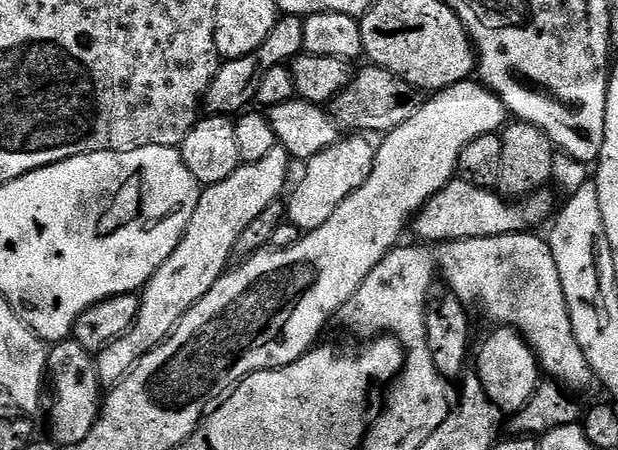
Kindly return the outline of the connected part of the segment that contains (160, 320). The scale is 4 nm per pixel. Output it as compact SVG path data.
M277 147L273 151L269 151L269 155L265 155L265 159L257 159L257 163L248 165L240 164L239 168L233 171L233 175L229 175L229 179L221 179L221 183L208 185L200 192L197 211L193 211L193 219L189 219L181 243L177 243L173 255L169 255L169 259L165 259L165 263L161 263L159 270L148 279L147 284L141 290L139 314L135 324L126 335L118 337L104 349L98 350L95 366L99 372L99 380L104 386L116 385L148 351L162 345L168 335L178 327L181 318L221 280L232 264L235 244L237 239L241 239L245 227L249 227L249 223L253 223L253 219L257 219L257 215L261 215L261 211L265 211L265 207L269 207L269 203L280 200L279 192L283 188L285 188L284 190L288 188L287 164L289 164L287 153L283 148Z

